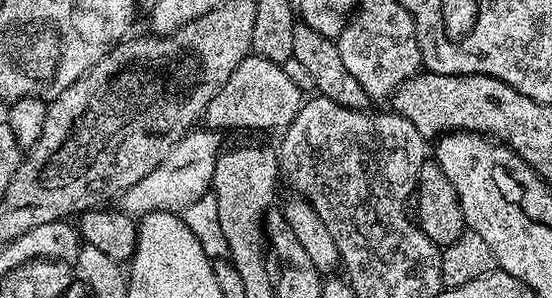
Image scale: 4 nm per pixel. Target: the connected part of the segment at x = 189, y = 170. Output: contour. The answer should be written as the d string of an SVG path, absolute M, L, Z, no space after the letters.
M193 131L187 133L150 171L150 175L138 179L132 187L124 190L118 198L119 208L137 219L145 217L147 213L174 213L183 214L194 199L200 199L202 195L212 188L212 176L216 166L216 158L221 152L222 145L216 142L217 134L212 131Z

